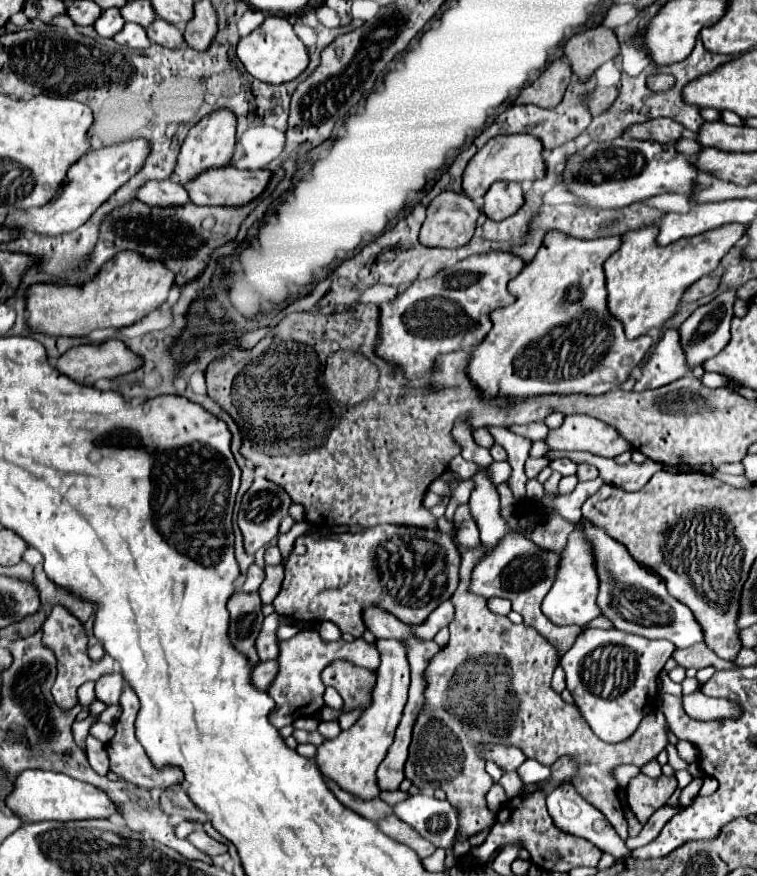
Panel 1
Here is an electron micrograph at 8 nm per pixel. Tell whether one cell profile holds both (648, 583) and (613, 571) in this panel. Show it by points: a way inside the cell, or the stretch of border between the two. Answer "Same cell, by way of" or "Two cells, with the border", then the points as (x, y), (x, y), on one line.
Same cell, by way of (630, 577)

